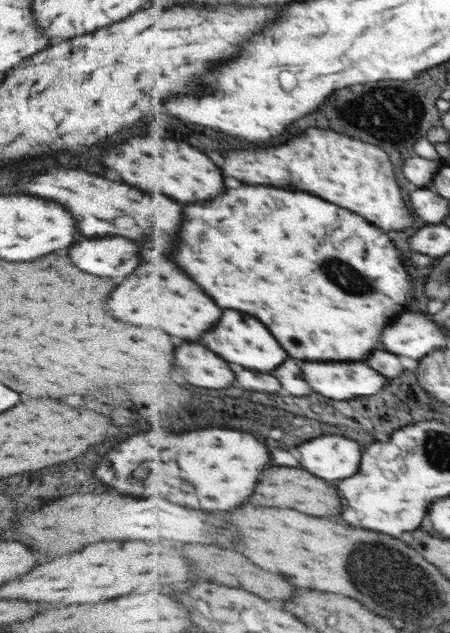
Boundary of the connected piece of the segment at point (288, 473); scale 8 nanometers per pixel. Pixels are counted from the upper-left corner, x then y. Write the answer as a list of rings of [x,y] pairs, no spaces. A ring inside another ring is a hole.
[[[272,467],[268,473],[264,473],[264,481],[260,481],[260,489],[256,489],[256,497],[252,497],[254,505],[264,507],[290,507],[300,509],[302,513],[326,517],[326,515],[338,515],[342,509],[340,495],[336,487],[330,487],[326,481],[314,477],[308,471],[296,469],[296,467]]]

